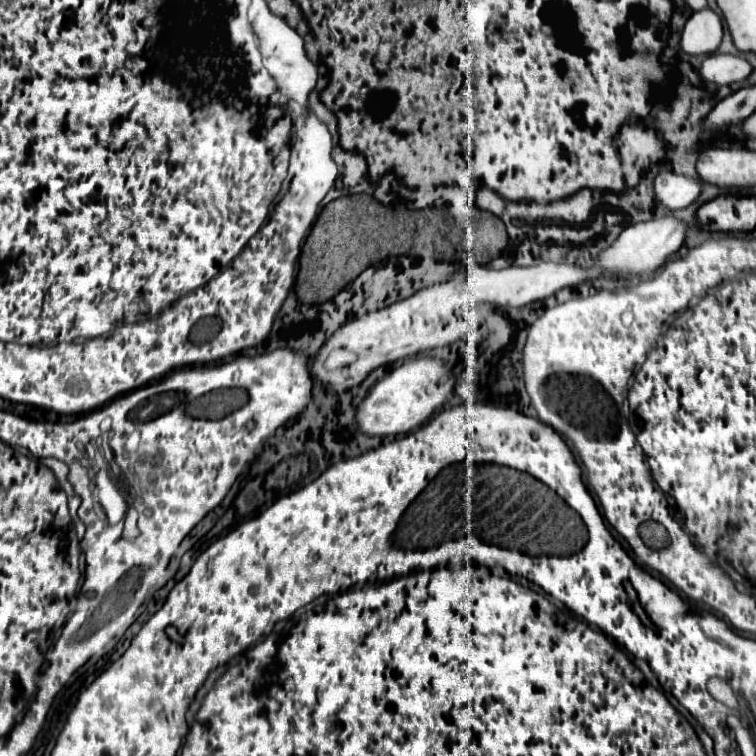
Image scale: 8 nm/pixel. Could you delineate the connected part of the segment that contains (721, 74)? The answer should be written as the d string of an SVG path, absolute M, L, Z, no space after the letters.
M714 53L706 57L702 63L700 75L708 83L718 83L718 85L730 85L730 83L740 83L752 73L752 65L738 57L738 55L726 55L726 53Z

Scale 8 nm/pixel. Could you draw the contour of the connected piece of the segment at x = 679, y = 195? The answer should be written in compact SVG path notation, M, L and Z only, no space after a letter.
M662 171L654 181L658 201L670 211L684 209L702 193L702 181L698 177L680 175L674 171Z

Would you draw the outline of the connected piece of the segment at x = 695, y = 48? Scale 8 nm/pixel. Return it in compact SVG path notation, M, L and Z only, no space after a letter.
M696 11L686 21L686 27L682 31L682 49L690 55L698 53L714 53L722 41L722 19L712 11Z

